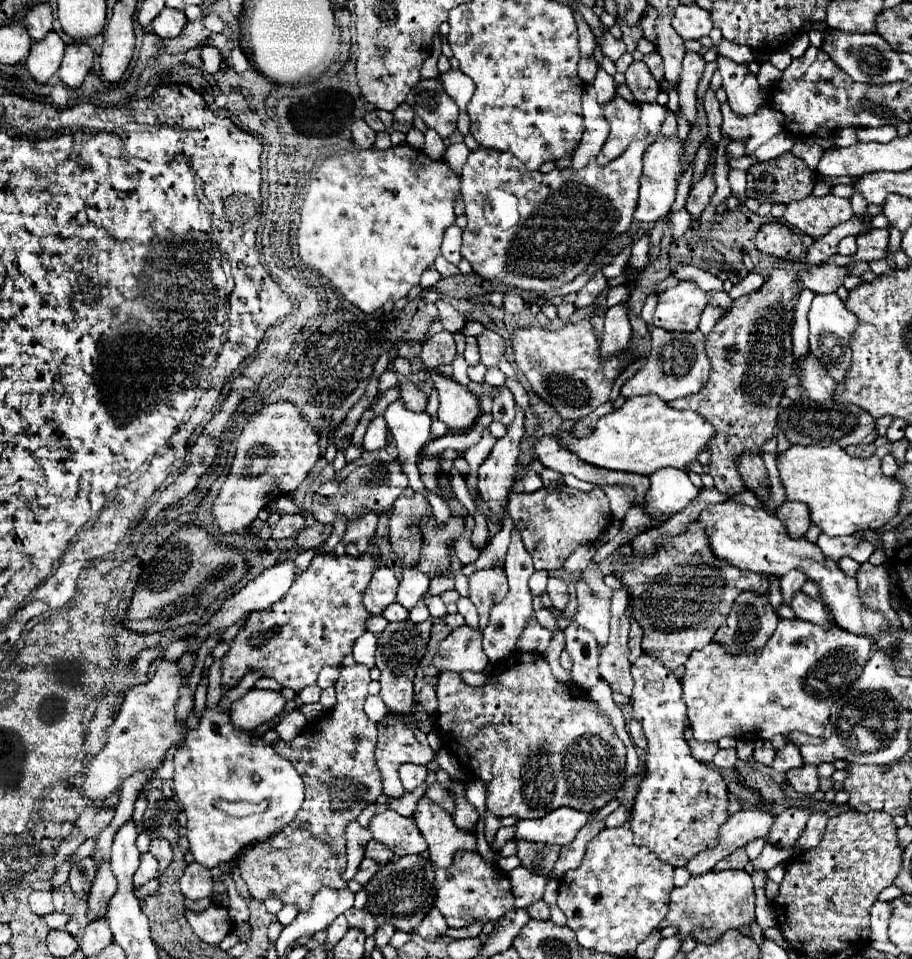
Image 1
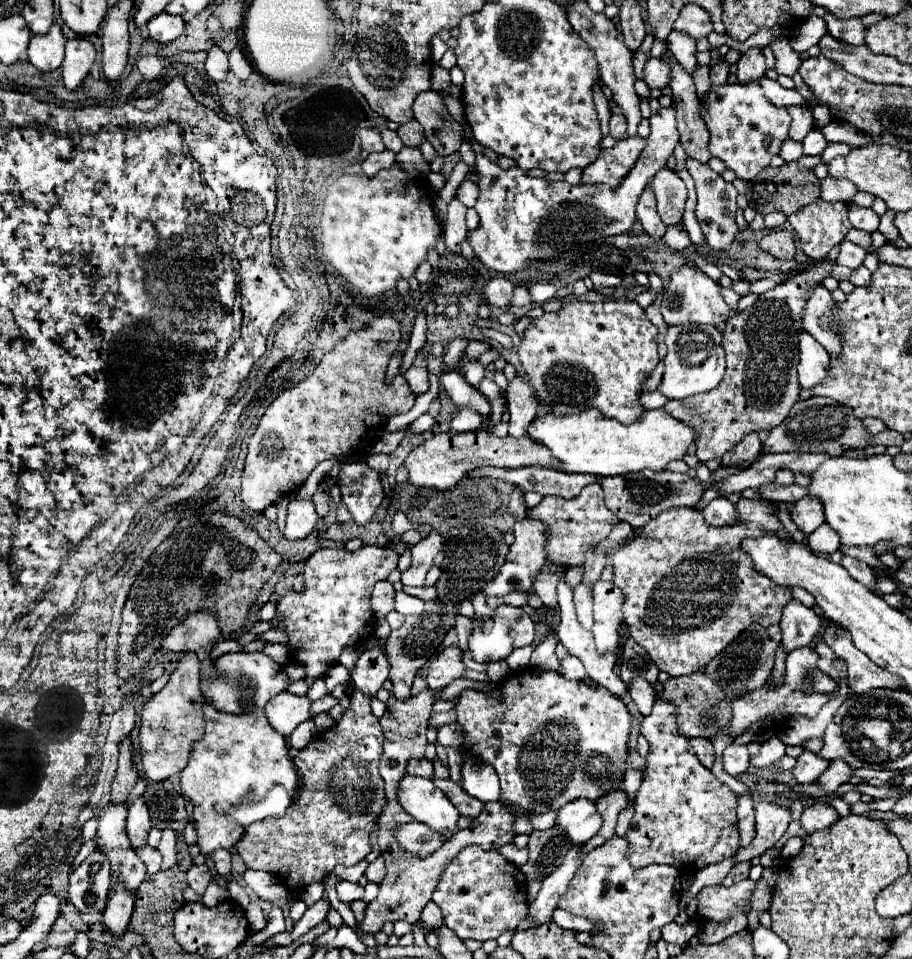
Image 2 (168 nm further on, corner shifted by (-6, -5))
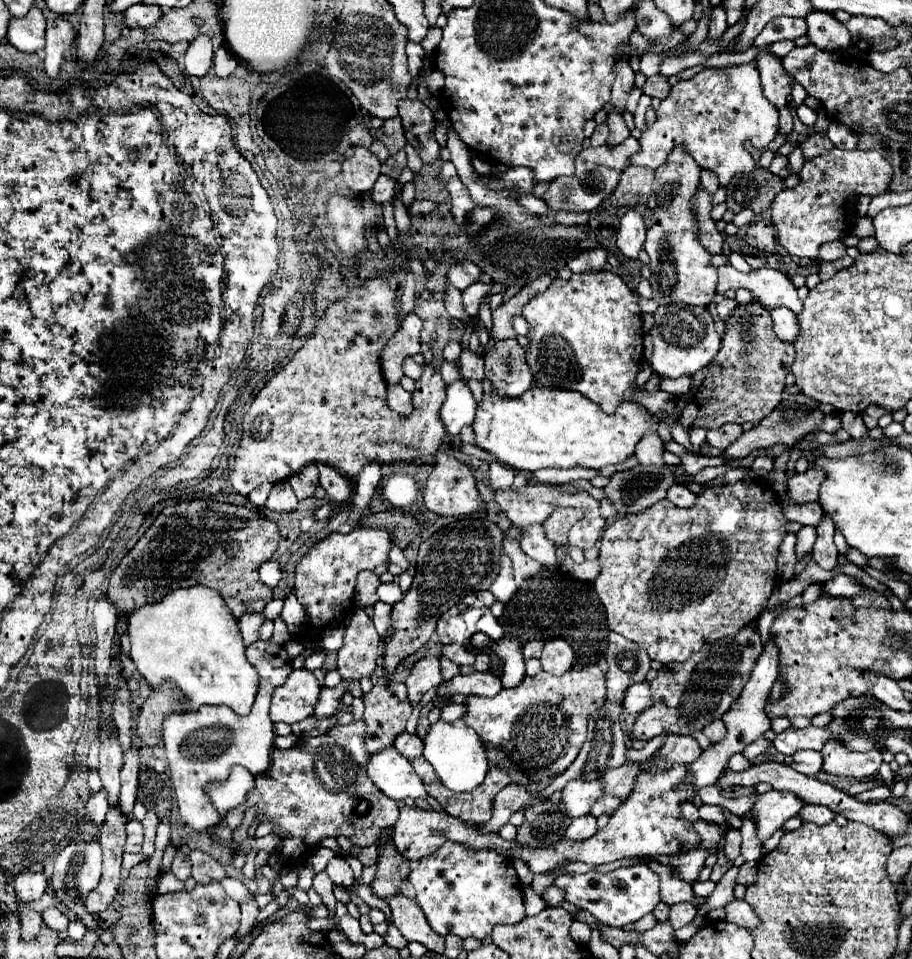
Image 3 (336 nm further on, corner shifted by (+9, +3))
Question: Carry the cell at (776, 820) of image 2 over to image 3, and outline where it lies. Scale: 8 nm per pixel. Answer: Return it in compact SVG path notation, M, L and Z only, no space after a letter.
M768 791L758 795L752 805L758 813L758 839L766 841L774 831L778 831L790 817L798 815L804 801L788 791Z

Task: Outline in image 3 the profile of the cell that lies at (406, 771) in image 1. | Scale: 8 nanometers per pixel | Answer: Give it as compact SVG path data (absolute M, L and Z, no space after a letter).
M400 733L400 735L396 737L396 741L394 741L394 747L396 747L404 757L412 759L412 757L416 757L416 755L420 755L420 753L422 753L424 743L422 743L422 739L420 739L418 735Z

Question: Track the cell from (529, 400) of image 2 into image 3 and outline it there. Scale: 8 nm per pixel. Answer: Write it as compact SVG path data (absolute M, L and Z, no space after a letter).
M504 339L496 343L484 357L486 377L506 397L520 397L532 387L530 367L526 363L526 351L516 339Z

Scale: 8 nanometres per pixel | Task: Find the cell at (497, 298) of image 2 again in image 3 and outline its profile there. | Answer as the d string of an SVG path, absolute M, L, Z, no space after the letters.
M460 261L456 265L452 265L448 271L446 271L446 279L450 285L454 285L456 289L464 291L466 287L470 287L472 283L478 281L480 277L480 269L472 263L472 261Z

